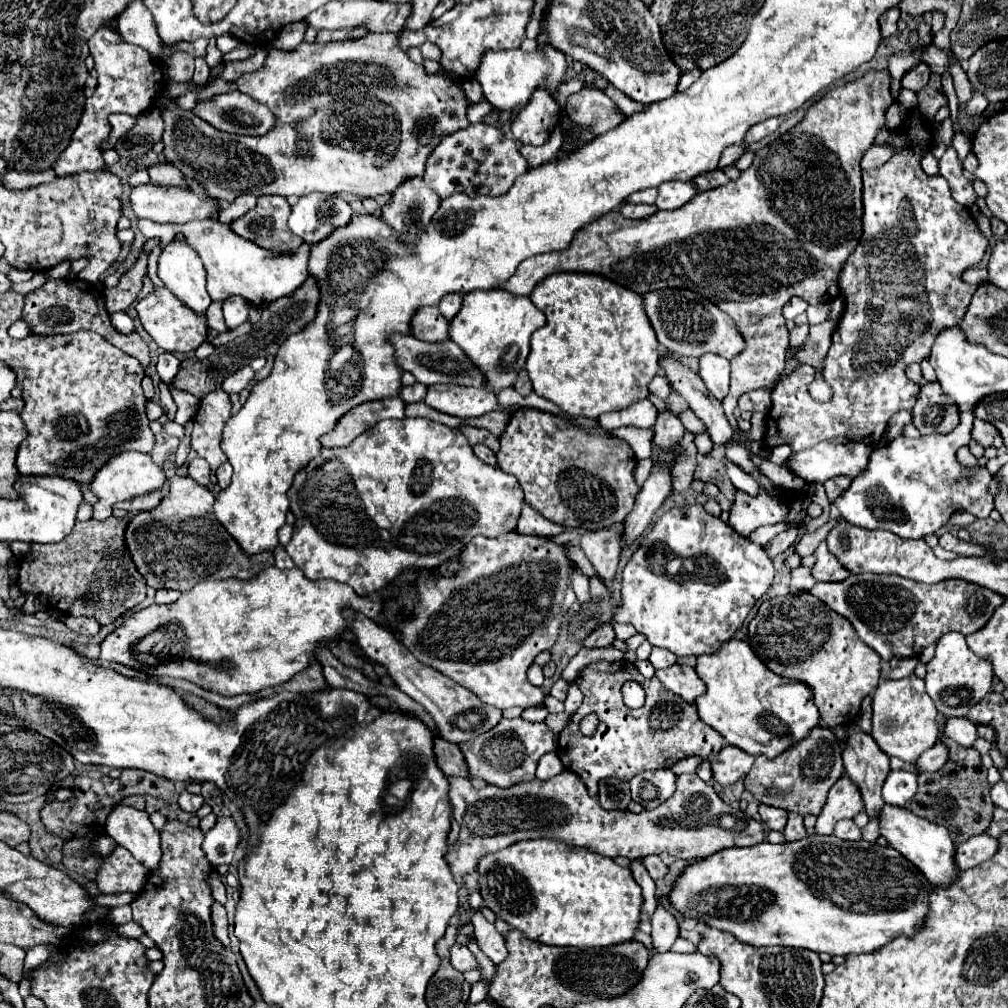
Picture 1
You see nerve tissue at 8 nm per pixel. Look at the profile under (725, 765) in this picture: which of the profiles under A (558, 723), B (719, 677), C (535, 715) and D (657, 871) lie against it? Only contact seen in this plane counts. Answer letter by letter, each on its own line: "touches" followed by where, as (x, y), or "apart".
A: apart
B: touches (741, 749)
C: apart
D: apart

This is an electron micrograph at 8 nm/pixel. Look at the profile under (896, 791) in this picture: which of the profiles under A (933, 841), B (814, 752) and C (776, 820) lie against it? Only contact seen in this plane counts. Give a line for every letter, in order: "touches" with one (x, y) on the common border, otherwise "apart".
A: touches (895, 804)
B: apart
C: apart

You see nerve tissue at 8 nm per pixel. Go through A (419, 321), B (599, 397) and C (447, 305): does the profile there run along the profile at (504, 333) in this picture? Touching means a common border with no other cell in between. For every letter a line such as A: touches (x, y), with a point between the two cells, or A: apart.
A: touches (449, 331)
B: touches (535, 329)
C: touches (458, 310)

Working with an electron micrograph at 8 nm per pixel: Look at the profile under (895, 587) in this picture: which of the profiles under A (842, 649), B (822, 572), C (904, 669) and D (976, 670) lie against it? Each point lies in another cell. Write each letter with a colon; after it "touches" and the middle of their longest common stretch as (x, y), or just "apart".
A: touches (849, 622)
B: touches (834, 581)
C: touches (908, 657)
D: touches (953, 631)

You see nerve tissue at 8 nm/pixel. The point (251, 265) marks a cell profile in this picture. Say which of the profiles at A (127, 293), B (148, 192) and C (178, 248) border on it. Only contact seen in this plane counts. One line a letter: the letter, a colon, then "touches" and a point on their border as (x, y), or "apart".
A: touches (155, 237)
B: touches (173, 223)
C: touches (203, 266)

